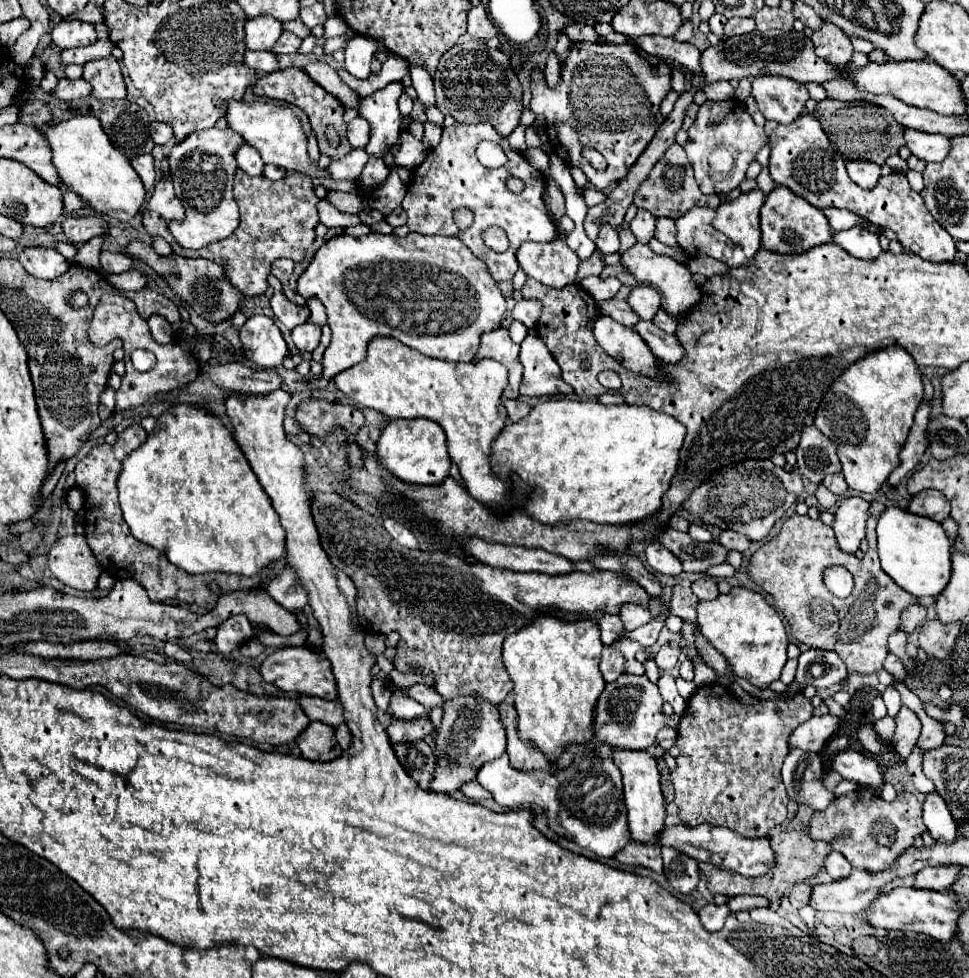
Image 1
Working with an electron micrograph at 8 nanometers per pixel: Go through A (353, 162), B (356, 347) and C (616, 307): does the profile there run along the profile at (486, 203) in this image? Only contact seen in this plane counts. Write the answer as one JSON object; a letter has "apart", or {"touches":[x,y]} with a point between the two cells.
{"A":"apart","B":{"touches":[478,258]},"C":"apart"}

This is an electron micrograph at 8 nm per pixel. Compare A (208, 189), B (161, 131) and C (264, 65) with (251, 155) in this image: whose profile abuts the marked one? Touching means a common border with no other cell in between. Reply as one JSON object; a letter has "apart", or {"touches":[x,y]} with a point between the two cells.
{"A":{"touches":[235,155]},"B":"apart","C":"apart"}

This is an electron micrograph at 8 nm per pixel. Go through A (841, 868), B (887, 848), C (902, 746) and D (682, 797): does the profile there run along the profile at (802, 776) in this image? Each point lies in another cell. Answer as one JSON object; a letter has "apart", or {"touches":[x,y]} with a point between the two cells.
{"A":"apart","B":{"touches":[824,808]},"C":"apart","D":{"touches":[781,776]}}

